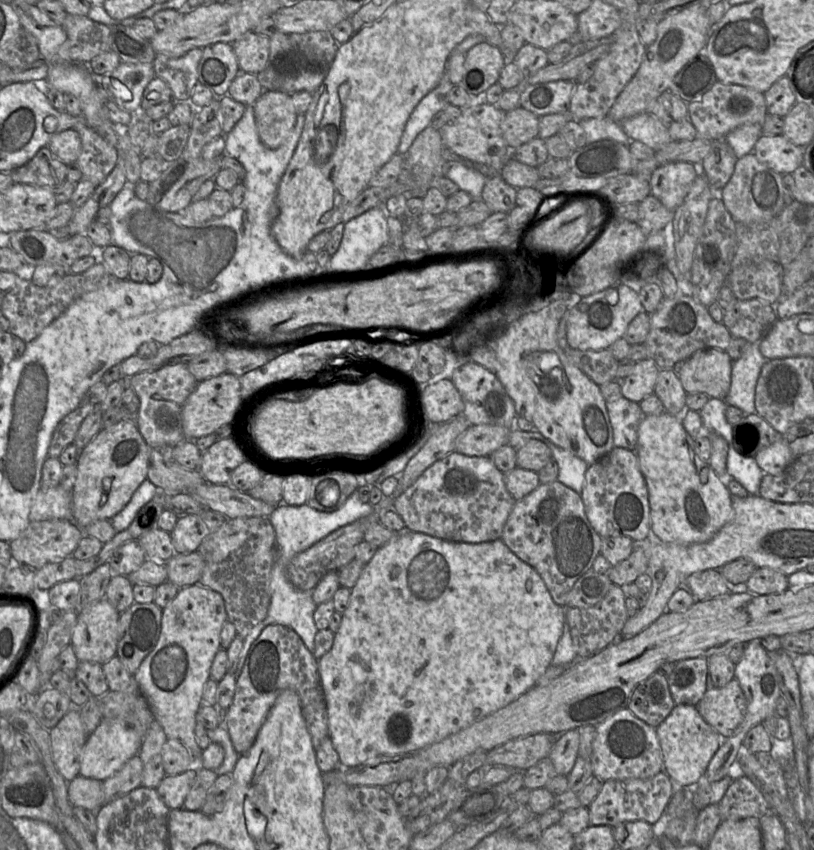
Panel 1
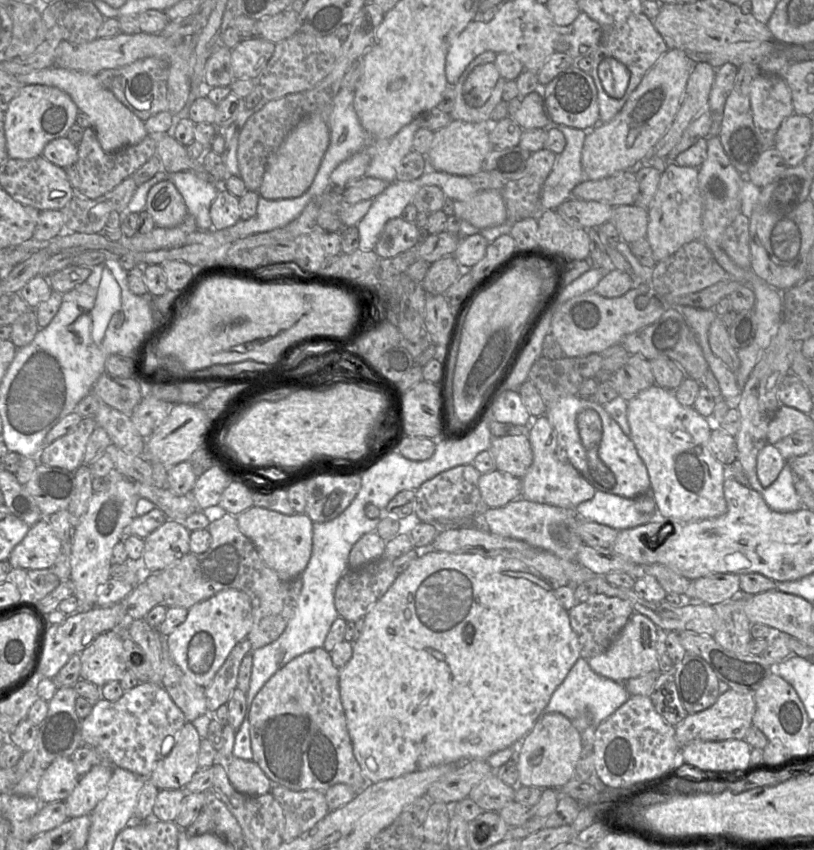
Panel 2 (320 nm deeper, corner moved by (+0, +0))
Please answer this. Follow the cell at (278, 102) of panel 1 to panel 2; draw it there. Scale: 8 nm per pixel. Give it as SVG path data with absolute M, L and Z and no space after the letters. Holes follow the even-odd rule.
M309 113L288 134L269 157L258 193L267 200L297 198L311 186L330 142L327 121L319 113Z

